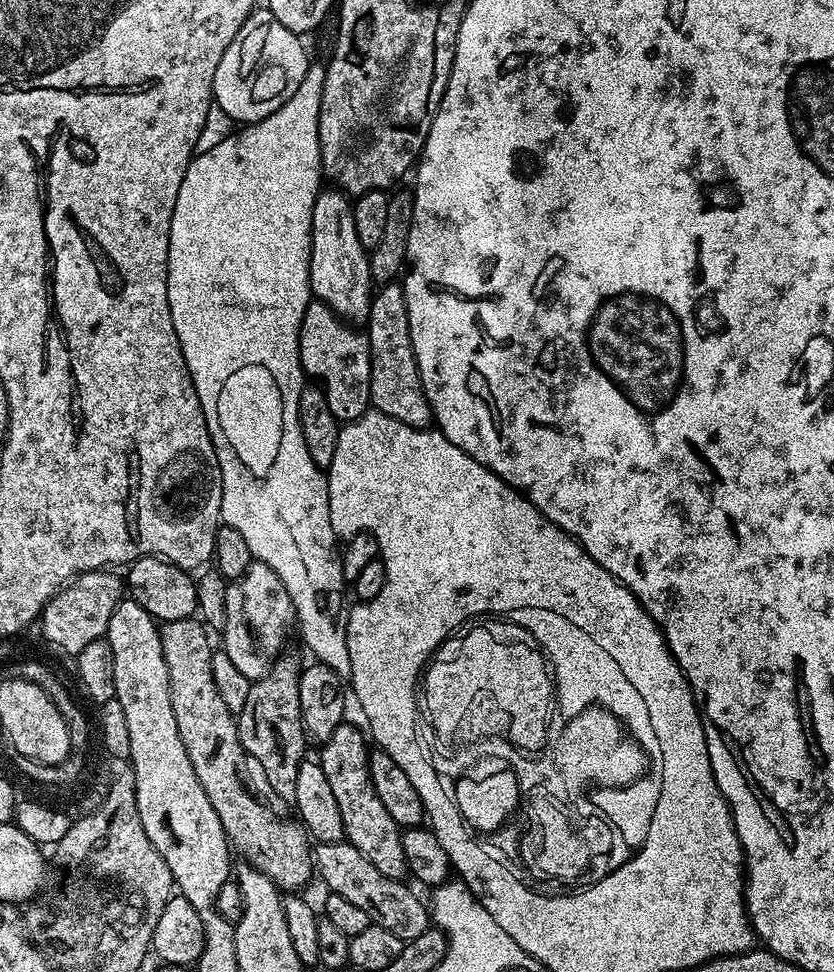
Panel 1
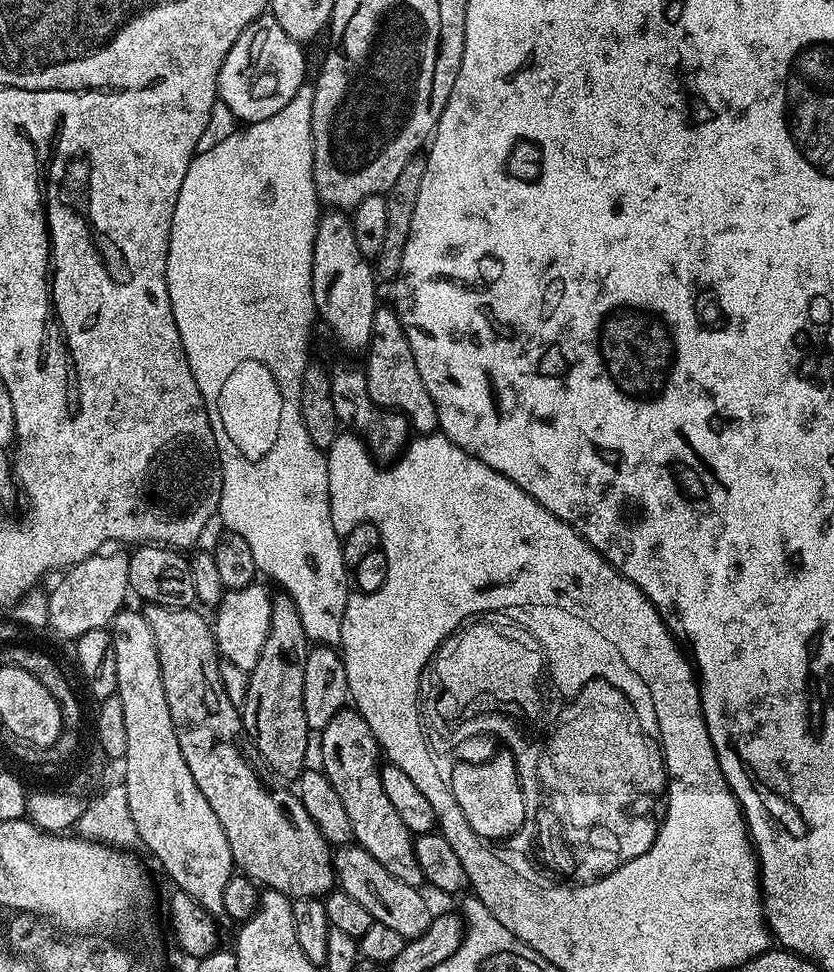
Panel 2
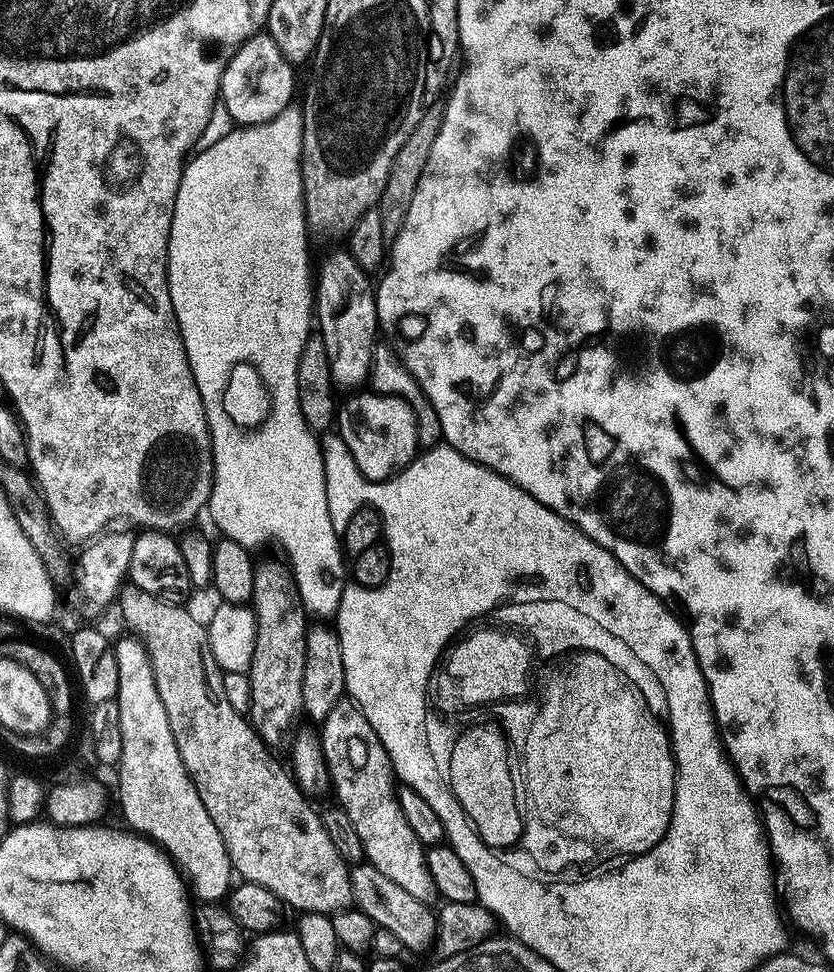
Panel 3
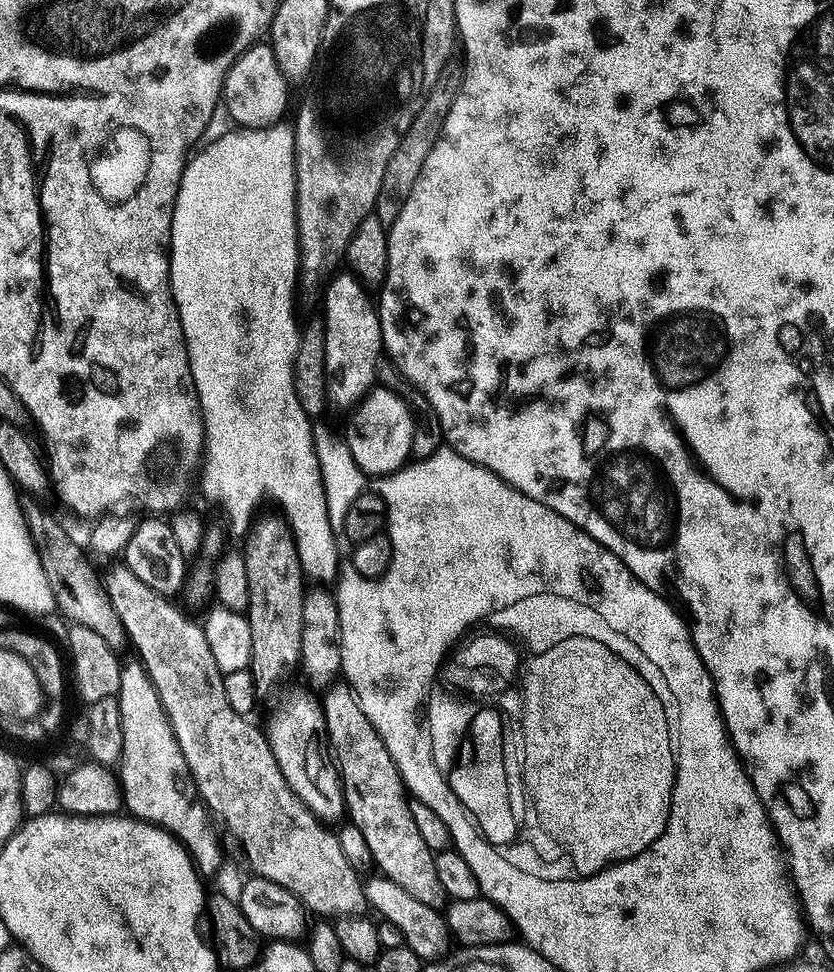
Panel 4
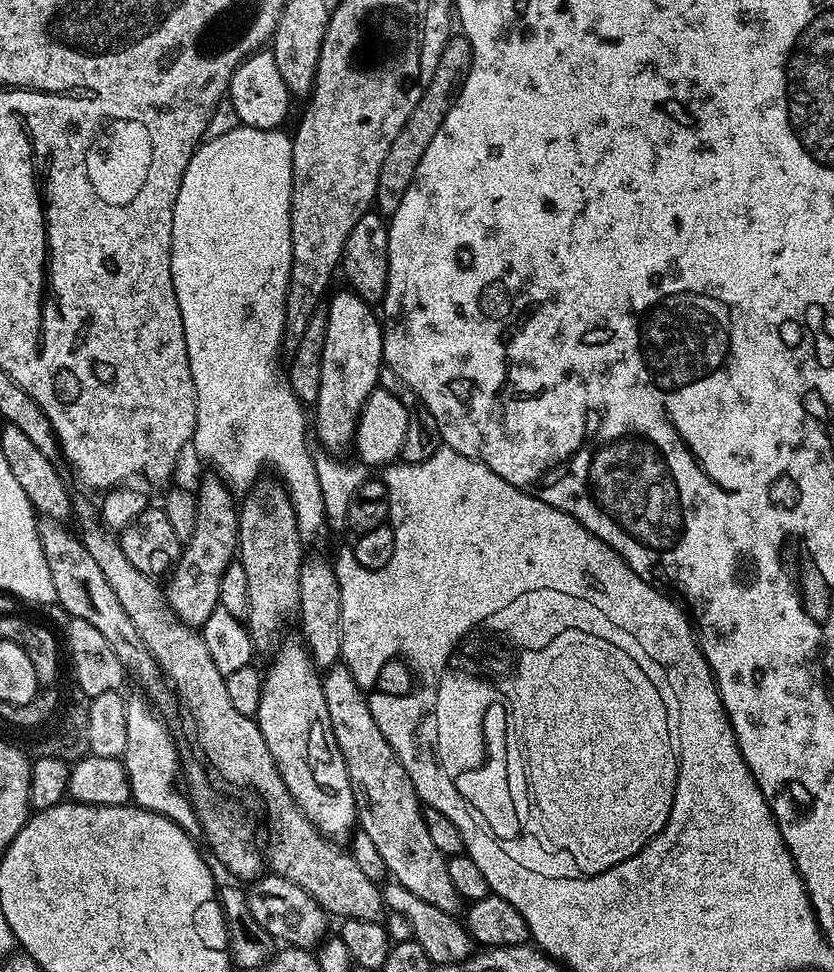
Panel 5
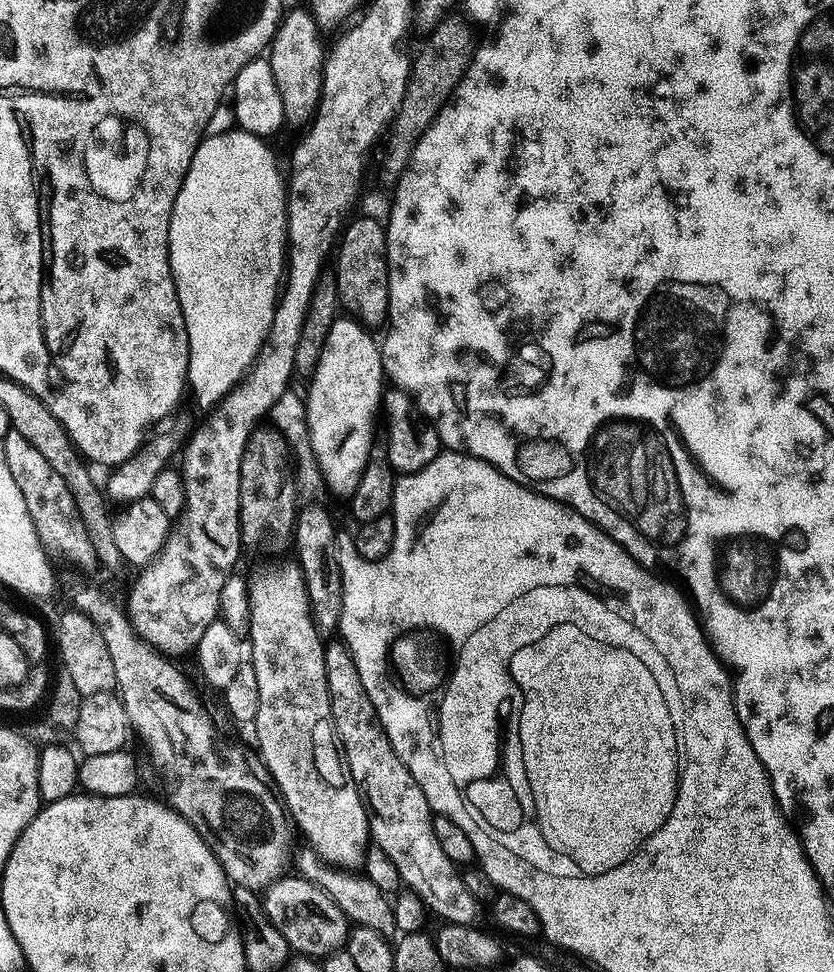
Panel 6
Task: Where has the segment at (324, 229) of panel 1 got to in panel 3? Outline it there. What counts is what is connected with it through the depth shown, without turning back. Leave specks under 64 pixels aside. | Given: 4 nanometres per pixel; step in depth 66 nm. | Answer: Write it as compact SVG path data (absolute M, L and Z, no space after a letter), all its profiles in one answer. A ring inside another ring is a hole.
M340 250L340 252L332 252L328 257L325 258L324 261L321 262L320 268L318 264L318 275L314 280L314 316L318 321L319 331L322 333L324 338L324 345L326 346L326 354L330 358L330 362L332 363L332 378L333 381L337 385L340 384L358 384L354 386L360 386L365 383L366 377L369 375L371 370L371 360L372 360L372 350L378 343L378 321L376 318L376 294L374 291L373 281L368 281L369 273L362 266L358 266L358 262L356 261L351 254L349 254L346 250Z

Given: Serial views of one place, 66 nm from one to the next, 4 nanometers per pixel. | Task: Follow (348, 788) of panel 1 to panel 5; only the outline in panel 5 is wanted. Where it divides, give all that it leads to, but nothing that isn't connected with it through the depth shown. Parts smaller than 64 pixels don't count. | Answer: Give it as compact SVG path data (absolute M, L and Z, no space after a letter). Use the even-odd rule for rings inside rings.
M343 662L333 664L323 673L322 679L326 710L330 710L334 747L339 759L346 762L350 786L356 799L359 831L365 832L370 842L374 842L395 883L412 891L431 906L451 914L459 913L462 897L448 872L447 859L430 839L416 787L394 754L390 742L386 742L382 730L378 730L378 722L374 722L374 714L370 714L363 690L358 682L354 682L347 664Z

